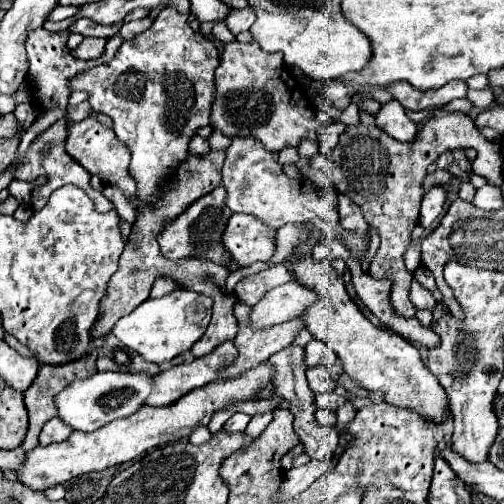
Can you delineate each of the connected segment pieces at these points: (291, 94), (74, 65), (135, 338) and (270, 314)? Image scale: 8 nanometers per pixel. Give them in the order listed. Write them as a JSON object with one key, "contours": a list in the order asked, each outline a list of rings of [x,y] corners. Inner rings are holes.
{"contours":[[[[254,41],[225,44],[219,68],[215,70],[215,84],[217,96],[213,102],[211,126],[219,128],[225,136],[255,136],[269,152],[297,146],[301,138],[319,140],[319,124],[313,116],[313,104],[279,54],[263,52]]],[[[39,28],[35,32],[29,34],[27,38],[27,62],[29,62],[29,70],[27,70],[27,80],[31,82],[31,104],[35,104],[37,110],[53,110],[53,108],[67,108],[67,100],[69,100],[69,90],[65,86],[67,78],[71,78],[71,74],[77,74],[79,70],[87,70],[91,66],[99,66],[99,64],[107,64],[115,52],[121,46],[121,38],[115,34],[109,38],[105,52],[95,58],[95,60],[79,60],[71,54],[69,46],[67,46],[67,38],[69,32],[49,32],[45,28]]],[[[173,290],[161,298],[149,298],[139,304],[131,314],[113,326],[113,334],[131,350],[137,350],[147,362],[165,364],[175,356],[187,352],[205,332],[211,320],[211,300],[203,294],[189,290]]],[[[289,280],[287,284],[277,286],[269,294],[265,294],[265,298],[253,306],[251,322],[257,328],[287,322],[287,318],[295,318],[303,314],[315,300],[317,300],[315,290],[295,280]]]]}

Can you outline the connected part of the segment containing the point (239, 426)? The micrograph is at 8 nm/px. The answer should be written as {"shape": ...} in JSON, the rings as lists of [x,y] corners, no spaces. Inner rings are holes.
{"shape":[[[237,412],[237,414],[233,414],[233,416],[231,416],[231,418],[225,422],[223,430],[225,430],[227,434],[233,434],[233,432],[243,432],[243,430],[247,428],[249,420],[251,420],[251,416]]]}

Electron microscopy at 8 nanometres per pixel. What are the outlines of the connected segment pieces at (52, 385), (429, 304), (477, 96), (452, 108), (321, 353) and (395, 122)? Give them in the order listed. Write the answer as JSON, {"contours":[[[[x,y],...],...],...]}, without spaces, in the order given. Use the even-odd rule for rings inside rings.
{"contours":[[[[91,352],[87,358],[81,358],[79,362],[71,362],[67,366],[41,366],[35,382],[31,384],[31,390],[27,390],[25,394],[25,406],[27,406],[27,412],[29,412],[29,430],[27,430],[27,436],[21,444],[21,448],[25,452],[33,450],[35,446],[39,446],[39,432],[43,428],[43,424],[51,418],[55,418],[59,414],[57,406],[55,406],[55,396],[67,388],[73,380],[81,380],[81,378],[89,378],[91,374],[97,372],[97,366],[95,366],[95,352]]],[[[415,280],[411,284],[411,294],[409,296],[411,296],[411,302],[415,304],[415,308],[429,308],[429,310],[433,310],[433,306],[435,306],[433,294],[427,288],[423,288],[421,284],[417,284]]],[[[483,88],[483,90],[469,90],[467,92],[467,98],[481,110],[489,108],[493,102],[495,102],[495,94],[491,88]]],[[[461,98],[461,99],[455,99],[445,106],[442,106],[439,108],[435,107],[435,108],[431,109],[430,111],[434,112],[436,109],[444,109],[444,110],[449,110],[449,112],[461,111],[463,113],[466,113],[472,107],[473,107],[473,105],[468,99]]],[[[313,340],[305,346],[305,362],[307,366],[333,366],[337,362],[337,356],[333,350],[329,350],[325,346],[325,342],[319,342],[319,340]]],[[[397,100],[381,106],[381,110],[375,114],[375,124],[399,142],[411,142],[411,138],[417,134],[417,124],[405,116],[405,110]]]]}

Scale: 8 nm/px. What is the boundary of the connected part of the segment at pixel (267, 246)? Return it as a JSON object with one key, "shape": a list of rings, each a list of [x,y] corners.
{"shape":[[[233,214],[227,222],[223,244],[241,268],[257,260],[267,262],[275,254],[275,228],[249,214]]]}

